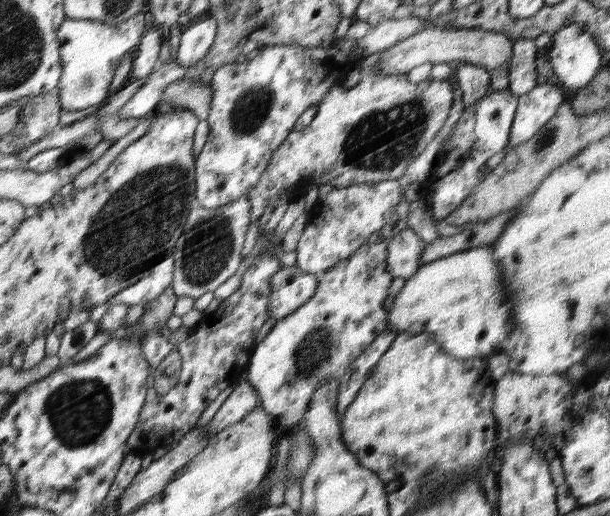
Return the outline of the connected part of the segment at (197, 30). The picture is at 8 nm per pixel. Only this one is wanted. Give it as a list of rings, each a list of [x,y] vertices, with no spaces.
[[[215,17],[198,18],[182,31],[176,50],[176,61],[184,67],[193,66],[201,60],[211,48],[216,37],[217,21]]]

